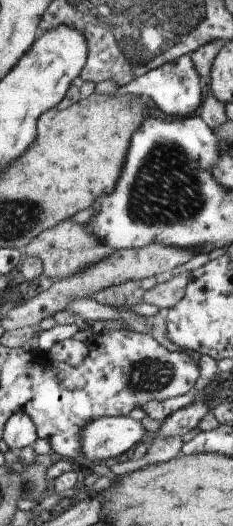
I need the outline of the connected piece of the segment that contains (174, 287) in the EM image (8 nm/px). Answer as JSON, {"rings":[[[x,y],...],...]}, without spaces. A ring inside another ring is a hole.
{"rings":[[[183,273],[168,282],[158,283],[146,293],[144,302],[168,311],[184,300],[190,281],[190,273]]]}

